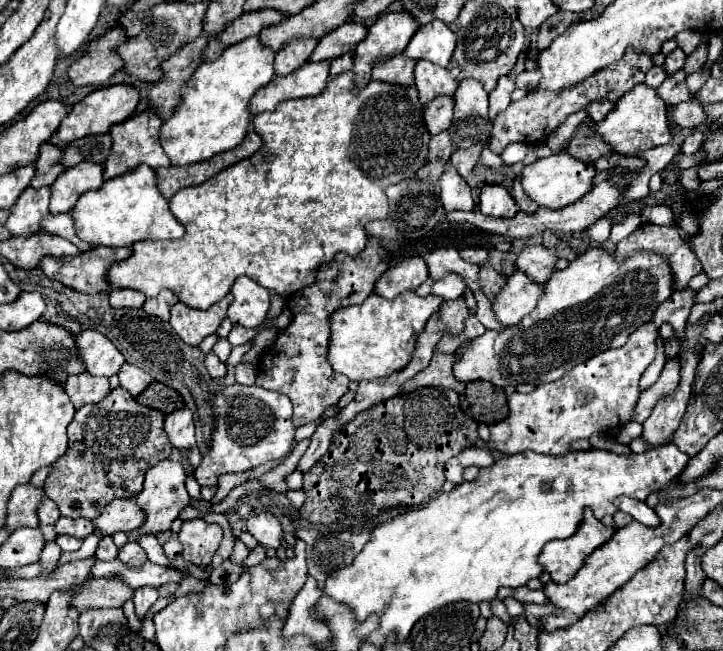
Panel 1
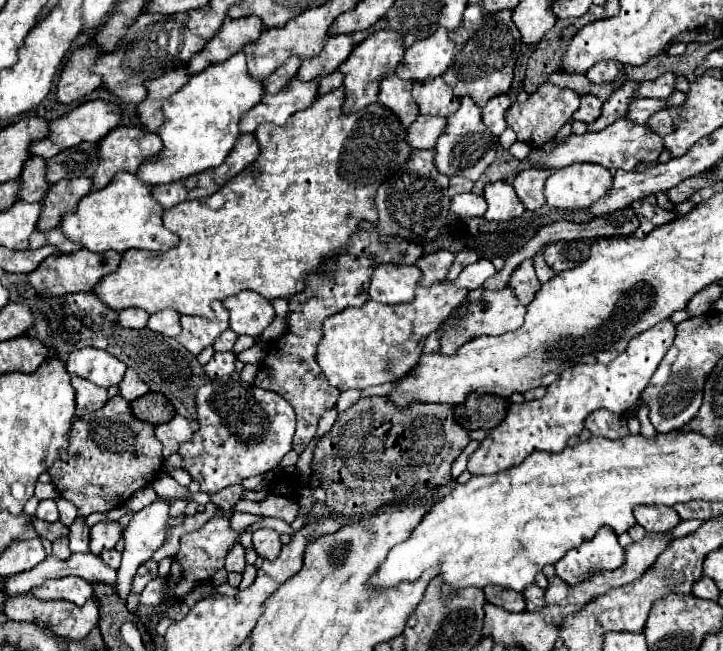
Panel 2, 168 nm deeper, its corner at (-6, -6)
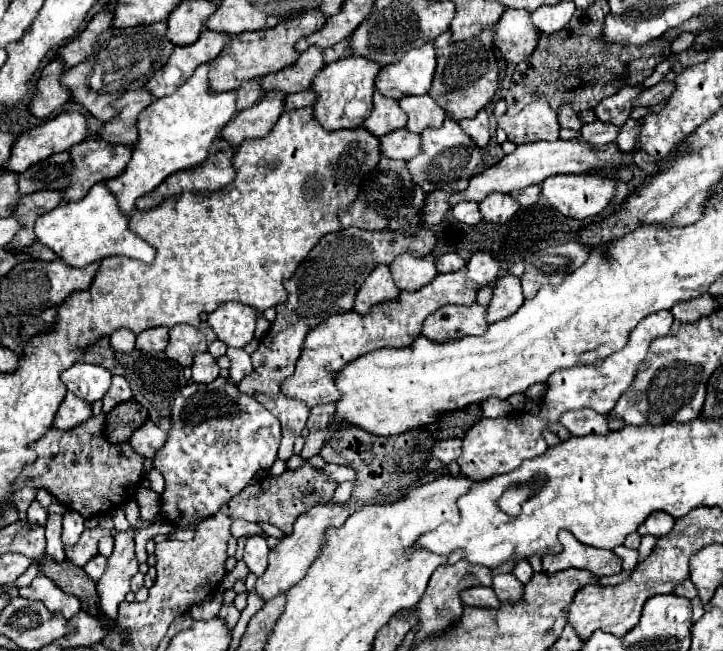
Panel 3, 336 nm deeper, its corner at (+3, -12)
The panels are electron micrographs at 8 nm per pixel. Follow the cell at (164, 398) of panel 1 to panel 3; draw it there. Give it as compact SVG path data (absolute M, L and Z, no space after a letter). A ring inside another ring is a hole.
M123 402L117 404L107 416L105 416L105 436L113 444L121 444L129 440L131 432L135 432L141 424L147 422L147 410L135 402Z

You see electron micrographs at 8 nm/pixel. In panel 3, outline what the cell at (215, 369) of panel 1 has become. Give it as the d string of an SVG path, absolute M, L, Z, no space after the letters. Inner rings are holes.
M203 352L203 354L197 354L195 360L193 360L193 380L195 382L213 382L217 376L219 376L219 366L215 362L215 358L209 354L209 352Z

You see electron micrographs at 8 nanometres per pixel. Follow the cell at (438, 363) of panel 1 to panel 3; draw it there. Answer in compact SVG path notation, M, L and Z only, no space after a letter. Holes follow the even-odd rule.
M477 302L471 306L443 306L429 314L429 318L423 322L421 334L435 342L457 340L465 334L483 336L489 326L485 312L487 308Z

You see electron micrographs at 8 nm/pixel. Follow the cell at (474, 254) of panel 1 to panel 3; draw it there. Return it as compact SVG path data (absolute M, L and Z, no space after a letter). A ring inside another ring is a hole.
M443 254L435 258L435 266L439 272L455 272L465 266L465 260L459 258L457 254Z

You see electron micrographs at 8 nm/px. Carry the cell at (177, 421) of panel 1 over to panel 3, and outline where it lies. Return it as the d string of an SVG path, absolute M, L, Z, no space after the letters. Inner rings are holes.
M147 420L141 428L137 428L137 432L133 432L133 436L129 438L129 444L141 456L145 456L147 460L153 460L157 448L161 448L165 440L167 440L167 432L163 432L159 426Z

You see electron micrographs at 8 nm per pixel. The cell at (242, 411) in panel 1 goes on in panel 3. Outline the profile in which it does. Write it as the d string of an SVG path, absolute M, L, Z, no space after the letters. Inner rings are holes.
M215 378L209 384L191 382L181 388L171 406L171 430L167 442L157 450L153 466L165 478L159 516L185 530L197 526L203 518L213 516L221 506L239 494L261 468L271 468L281 442L281 426L277 418L257 400L245 396L229 378Z

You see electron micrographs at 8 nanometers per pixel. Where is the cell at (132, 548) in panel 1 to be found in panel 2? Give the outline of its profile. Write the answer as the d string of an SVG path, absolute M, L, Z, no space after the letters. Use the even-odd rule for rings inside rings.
M154 560L144 562L144 564L138 568L136 576L134 576L132 590L130 590L129 594L140 594L142 590L144 590L144 586L146 586L150 580L154 580L156 576L158 576L158 566L156 566L156 562L154 562Z

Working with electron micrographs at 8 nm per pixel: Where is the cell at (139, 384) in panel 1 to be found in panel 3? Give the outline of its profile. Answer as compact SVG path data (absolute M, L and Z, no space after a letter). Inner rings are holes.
M113 376L113 384L111 384L109 392L101 400L103 402L103 412L107 414L113 406L117 406L121 402L127 402L127 400L131 400L131 388L129 388L127 380L123 376Z

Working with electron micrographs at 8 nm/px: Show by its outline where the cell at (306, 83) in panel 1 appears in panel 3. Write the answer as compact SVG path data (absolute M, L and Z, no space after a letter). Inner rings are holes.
M263 92L251 108L239 112L233 120L229 120L229 124L225 124L219 138L229 142L231 148L237 148L243 140L267 136L283 112L283 98L283 92Z

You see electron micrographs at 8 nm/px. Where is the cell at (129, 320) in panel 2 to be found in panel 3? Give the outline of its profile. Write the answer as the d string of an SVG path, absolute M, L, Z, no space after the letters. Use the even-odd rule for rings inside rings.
M125 328L113 332L109 340L111 340L111 348L115 352L125 352L127 354L127 352L131 352L135 348L135 334L125 330Z

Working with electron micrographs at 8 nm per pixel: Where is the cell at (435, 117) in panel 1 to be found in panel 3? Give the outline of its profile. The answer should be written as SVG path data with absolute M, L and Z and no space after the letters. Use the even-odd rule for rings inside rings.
M405 128L381 136L379 142L381 142L381 154L395 160L411 160L413 156L417 156L421 148L421 136L407 132Z

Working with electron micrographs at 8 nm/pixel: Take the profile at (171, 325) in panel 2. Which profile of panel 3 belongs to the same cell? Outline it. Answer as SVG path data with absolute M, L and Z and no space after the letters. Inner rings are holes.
M165 326L159 328L149 328L137 336L137 350L143 352L155 352L155 350L165 350L167 340L169 340L169 330Z

